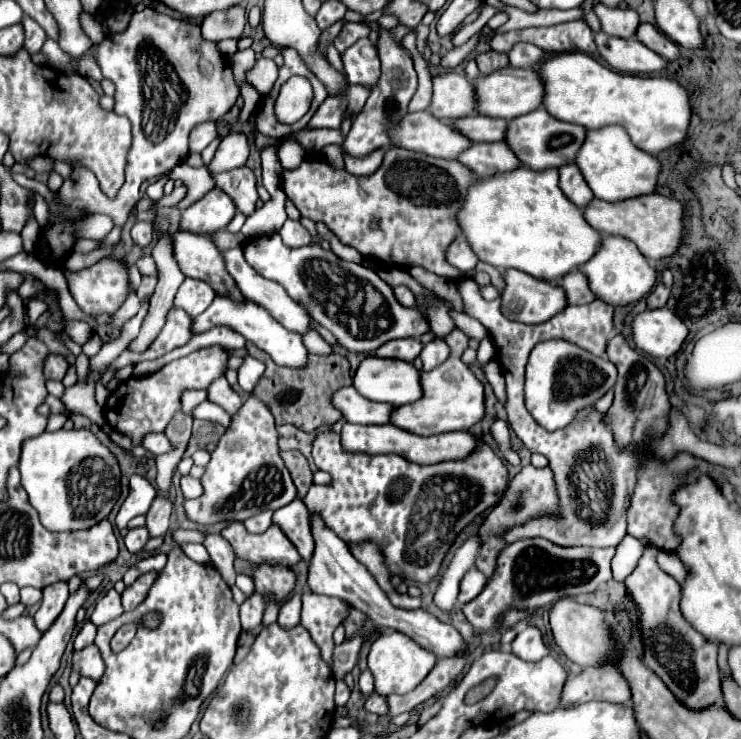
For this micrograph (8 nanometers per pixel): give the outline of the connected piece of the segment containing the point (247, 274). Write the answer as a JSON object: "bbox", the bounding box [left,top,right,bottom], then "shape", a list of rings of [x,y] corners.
{"bbox":[221,248,311,334],"shape":[[[241,248],[223,250],[221,254],[223,254],[223,260],[225,260],[225,264],[227,264],[227,272],[231,274],[231,278],[235,280],[237,288],[241,290],[241,294],[243,294],[245,298],[249,298],[249,300],[253,300],[255,304],[263,306],[281,326],[285,326],[285,328],[291,330],[291,332],[305,334],[307,330],[311,330],[311,318],[309,318],[309,314],[307,314],[295,300],[291,300],[291,298],[287,296],[287,292],[285,292],[279,284],[275,284],[275,282],[271,282],[271,280],[259,276],[255,270],[251,270],[249,264],[243,260]]]}

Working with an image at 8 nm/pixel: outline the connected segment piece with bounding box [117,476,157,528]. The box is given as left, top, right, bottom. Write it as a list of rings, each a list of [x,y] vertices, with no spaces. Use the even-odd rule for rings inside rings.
[[[131,476],[131,490],[117,514],[117,526],[127,528],[131,518],[145,514],[151,502],[155,500],[155,496],[157,496],[155,488],[143,476]]]

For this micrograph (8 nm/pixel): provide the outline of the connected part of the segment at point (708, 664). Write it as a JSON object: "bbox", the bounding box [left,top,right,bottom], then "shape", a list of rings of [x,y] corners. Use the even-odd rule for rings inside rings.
{"bbox":[625,544,721,710],"shape":[[[647,544],[637,568],[625,578],[627,598],[639,612],[637,624],[643,642],[643,662],[667,684],[667,688],[677,696],[679,702],[699,710],[715,704],[721,698],[717,644],[695,632],[695,628],[691,628],[691,624],[687,624],[687,620],[683,618],[679,608],[681,584],[659,568],[655,560],[657,554],[659,550]]]}

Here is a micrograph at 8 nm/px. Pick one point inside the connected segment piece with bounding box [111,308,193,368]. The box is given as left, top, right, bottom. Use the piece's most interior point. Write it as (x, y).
(177, 330)

